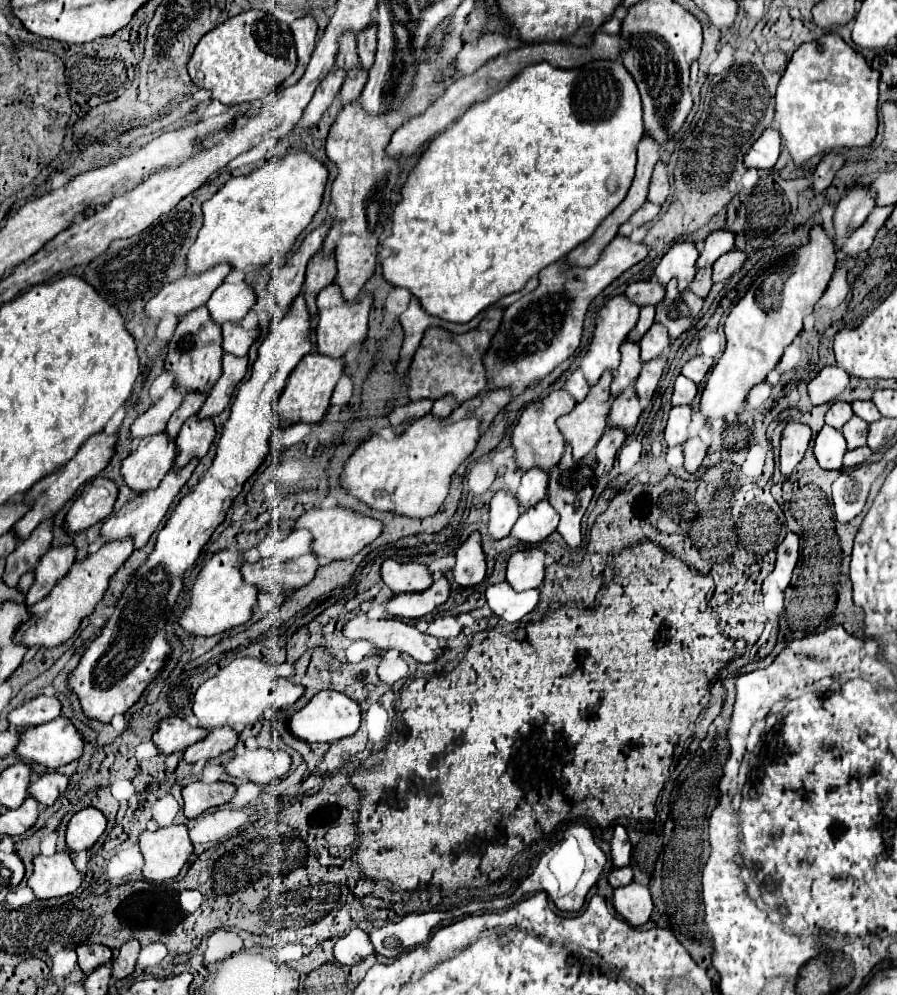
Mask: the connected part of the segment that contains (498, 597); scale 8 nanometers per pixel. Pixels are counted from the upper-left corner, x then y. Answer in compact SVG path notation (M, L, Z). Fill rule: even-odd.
M506 581L490 585L486 589L486 601L490 609L494 611L494 615L502 617L508 623L520 621L526 613L530 613L538 605L538 599L540 599L538 589L518 593Z

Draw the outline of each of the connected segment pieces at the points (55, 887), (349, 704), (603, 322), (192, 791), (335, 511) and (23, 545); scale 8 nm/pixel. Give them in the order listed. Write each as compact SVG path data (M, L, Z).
M56 851L50 857L36 855L32 863L34 873L28 879L28 887L38 899L52 899L74 893L82 883L82 875L76 871L68 851Z
M320 691L320 693L316 693L308 701L308 705L302 707L300 711L296 711L294 715L290 715L290 721L288 721L290 731L306 743L338 741L342 737L356 733L358 725L360 725L360 705L340 691Z
M616 295L612 297L596 315L596 327L594 327L594 333L592 333L592 341L590 341L590 347L586 351L586 355L582 357L582 363L580 363L580 369L584 371L586 379L590 385L594 385L600 375L610 369L610 371L616 371L616 367L620 365L620 343L626 339L628 331L636 325L638 321L638 313L640 313L640 307L632 301L628 301L626 295Z
M194 781L182 789L184 815L188 819L194 819L210 807L220 807L224 803L230 803L234 795L236 795L236 787L232 783Z
M330 507L330 509L312 509L304 513L294 525L294 531L296 529L308 529L312 533L312 553L316 557L328 559L328 561L342 561L342 559L354 557L360 549L372 543L380 535L382 525L378 519L358 515L352 509Z
M52 517L44 519L28 539L20 541L20 545L8 555L6 559L6 571L4 571L4 583L14 587L24 571L30 571L36 567L40 557L46 553L52 541Z

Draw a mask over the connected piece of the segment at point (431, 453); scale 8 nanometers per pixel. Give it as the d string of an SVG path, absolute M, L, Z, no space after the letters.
M426 415L412 421L402 435L396 435L392 427L384 427L350 455L340 475L340 485L376 511L424 519L438 513L454 471L474 451L478 439L480 421L474 417L444 425L444 419Z

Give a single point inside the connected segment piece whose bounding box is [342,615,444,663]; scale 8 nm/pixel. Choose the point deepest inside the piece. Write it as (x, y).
(384, 634)

